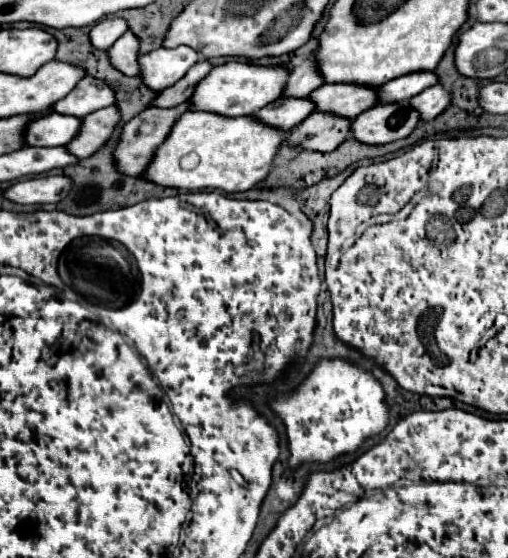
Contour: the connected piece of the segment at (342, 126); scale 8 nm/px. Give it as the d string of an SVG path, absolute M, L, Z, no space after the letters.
M311 114L307 116L299 130L293 130L287 138L289 144L303 150L331 152L351 134L351 122L347 118L331 118L331 114Z

